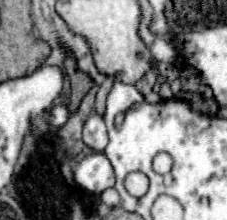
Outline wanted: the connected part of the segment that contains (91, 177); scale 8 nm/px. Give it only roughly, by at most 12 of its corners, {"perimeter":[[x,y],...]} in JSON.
{"perimeter":[[88,153],[72,167],[78,187],[96,195],[114,187],[104,153]]}

